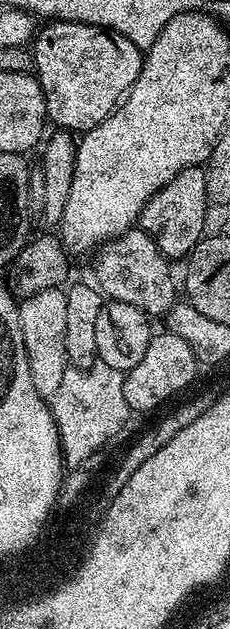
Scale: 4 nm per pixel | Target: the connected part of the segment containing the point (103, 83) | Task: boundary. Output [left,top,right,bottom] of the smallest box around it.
[32,20,143,132]

